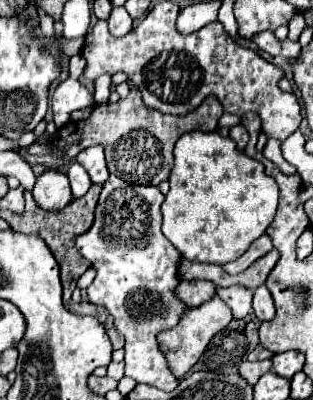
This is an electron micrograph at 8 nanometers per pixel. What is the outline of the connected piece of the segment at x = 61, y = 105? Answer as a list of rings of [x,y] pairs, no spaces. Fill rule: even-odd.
[[[74,55],[70,59],[68,71],[70,71],[68,79],[62,81],[56,87],[54,97],[52,97],[52,111],[54,111],[56,129],[62,129],[64,125],[68,125],[68,119],[70,119],[72,111],[94,103],[94,99],[88,93],[88,89],[80,83],[80,75],[84,71],[84,57],[82,55]]]

